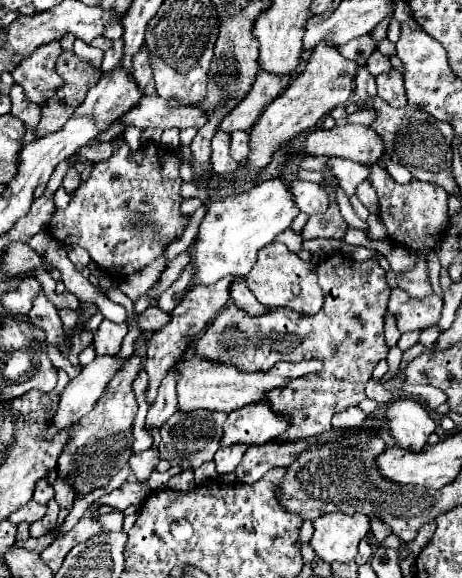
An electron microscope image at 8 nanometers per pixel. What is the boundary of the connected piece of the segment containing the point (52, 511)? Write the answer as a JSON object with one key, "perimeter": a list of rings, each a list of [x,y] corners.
{"perimeter":[[[51,500],[51,502],[47,504],[47,514],[45,514],[41,520],[37,520],[37,522],[31,524],[31,536],[33,536],[33,538],[39,538],[39,536],[47,534],[47,532],[55,526],[57,514],[59,514],[59,506],[57,506],[55,500]]]}

